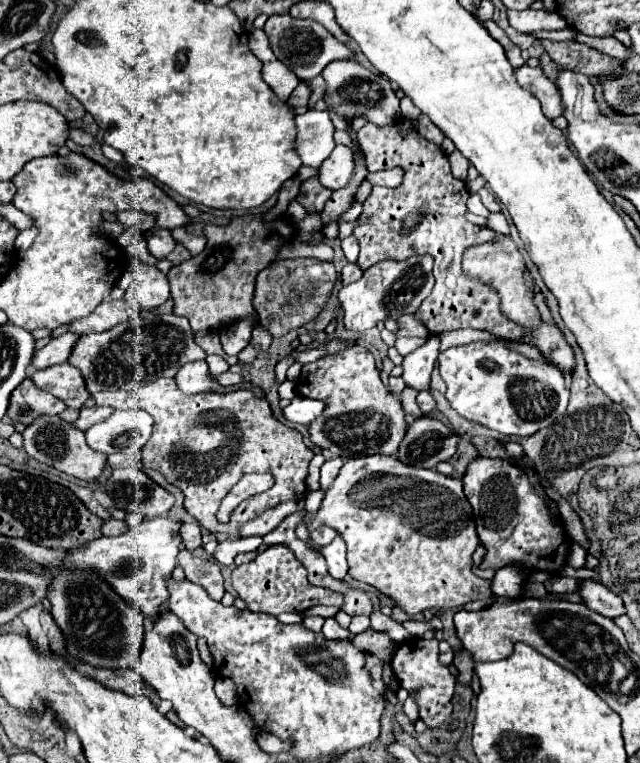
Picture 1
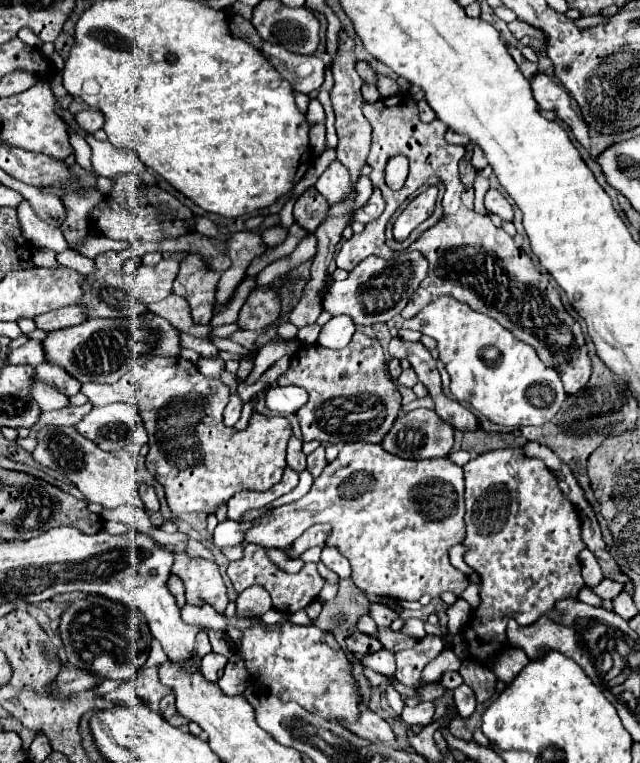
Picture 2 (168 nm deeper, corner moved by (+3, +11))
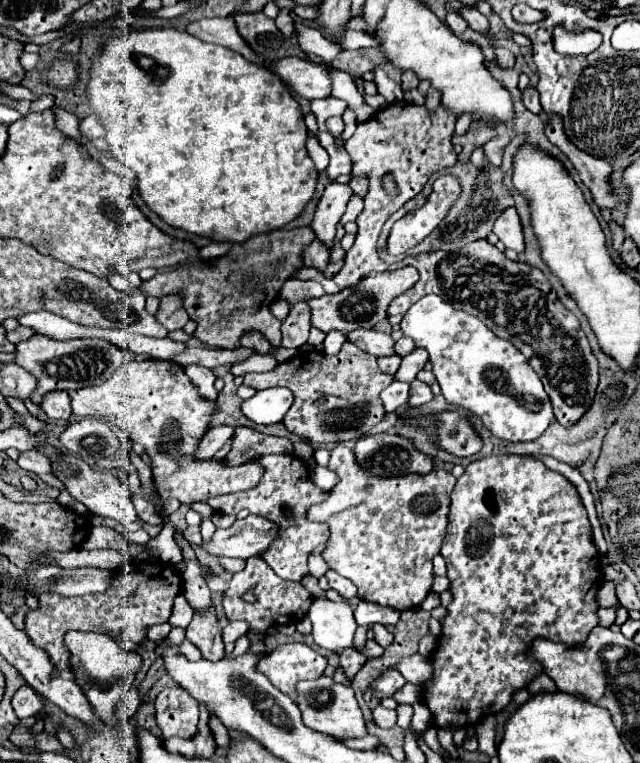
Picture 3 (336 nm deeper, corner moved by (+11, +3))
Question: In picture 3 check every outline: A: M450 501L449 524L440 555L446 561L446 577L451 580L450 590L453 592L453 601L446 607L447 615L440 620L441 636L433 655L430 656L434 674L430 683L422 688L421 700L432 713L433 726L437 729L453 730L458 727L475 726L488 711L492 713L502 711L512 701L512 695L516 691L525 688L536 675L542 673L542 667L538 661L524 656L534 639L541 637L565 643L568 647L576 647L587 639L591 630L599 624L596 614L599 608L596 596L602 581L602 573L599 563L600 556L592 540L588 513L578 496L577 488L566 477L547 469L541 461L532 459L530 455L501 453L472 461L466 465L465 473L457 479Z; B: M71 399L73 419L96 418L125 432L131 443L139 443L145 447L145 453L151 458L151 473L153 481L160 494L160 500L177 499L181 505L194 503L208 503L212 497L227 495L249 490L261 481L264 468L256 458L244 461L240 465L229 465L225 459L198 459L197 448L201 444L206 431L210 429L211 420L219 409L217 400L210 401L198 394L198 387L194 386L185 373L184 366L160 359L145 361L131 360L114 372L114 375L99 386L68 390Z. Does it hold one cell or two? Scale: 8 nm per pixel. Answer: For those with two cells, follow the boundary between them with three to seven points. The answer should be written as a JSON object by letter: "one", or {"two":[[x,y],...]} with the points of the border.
{"A":"one","B":"one"}

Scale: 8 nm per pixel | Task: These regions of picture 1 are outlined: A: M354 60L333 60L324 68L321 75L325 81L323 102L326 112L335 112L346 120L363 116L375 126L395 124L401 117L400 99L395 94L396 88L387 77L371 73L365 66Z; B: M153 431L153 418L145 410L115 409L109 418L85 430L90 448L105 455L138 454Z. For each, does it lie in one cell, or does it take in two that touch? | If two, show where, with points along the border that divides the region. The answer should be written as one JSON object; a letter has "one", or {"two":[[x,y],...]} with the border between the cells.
{"A":"one","B":"one"}

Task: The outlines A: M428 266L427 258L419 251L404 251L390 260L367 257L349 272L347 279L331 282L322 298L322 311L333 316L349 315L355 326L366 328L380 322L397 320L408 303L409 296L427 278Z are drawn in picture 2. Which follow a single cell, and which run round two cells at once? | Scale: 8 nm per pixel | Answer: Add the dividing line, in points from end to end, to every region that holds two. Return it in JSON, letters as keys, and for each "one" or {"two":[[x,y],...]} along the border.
{"A":"one"}

